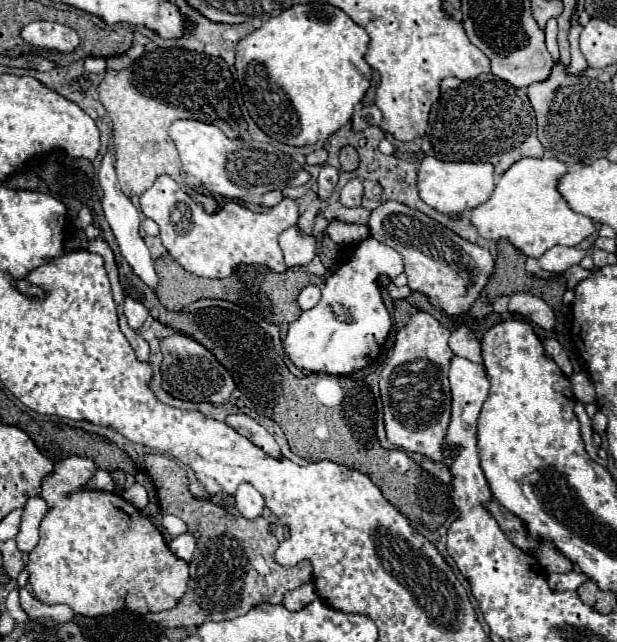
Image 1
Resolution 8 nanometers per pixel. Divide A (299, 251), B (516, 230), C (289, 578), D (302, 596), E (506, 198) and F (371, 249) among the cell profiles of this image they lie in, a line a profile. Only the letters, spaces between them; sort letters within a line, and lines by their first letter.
A
B E
C
D
F

